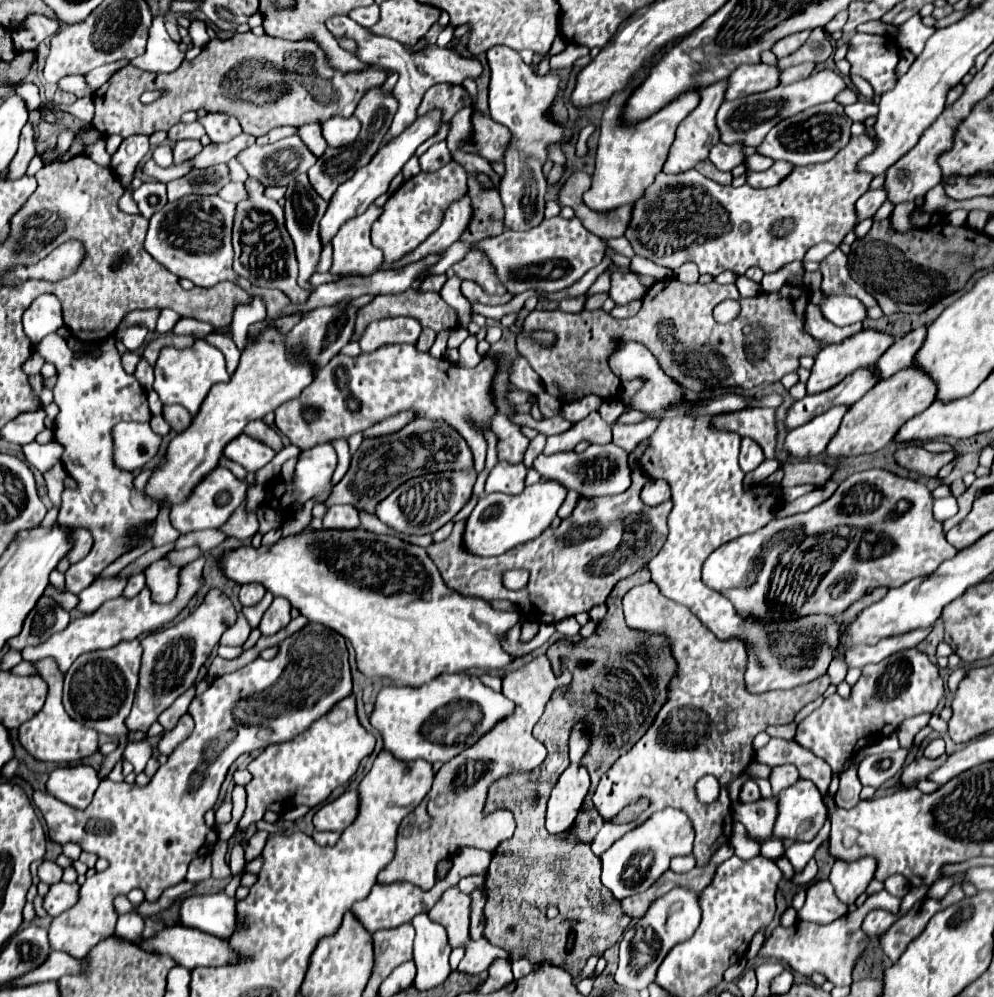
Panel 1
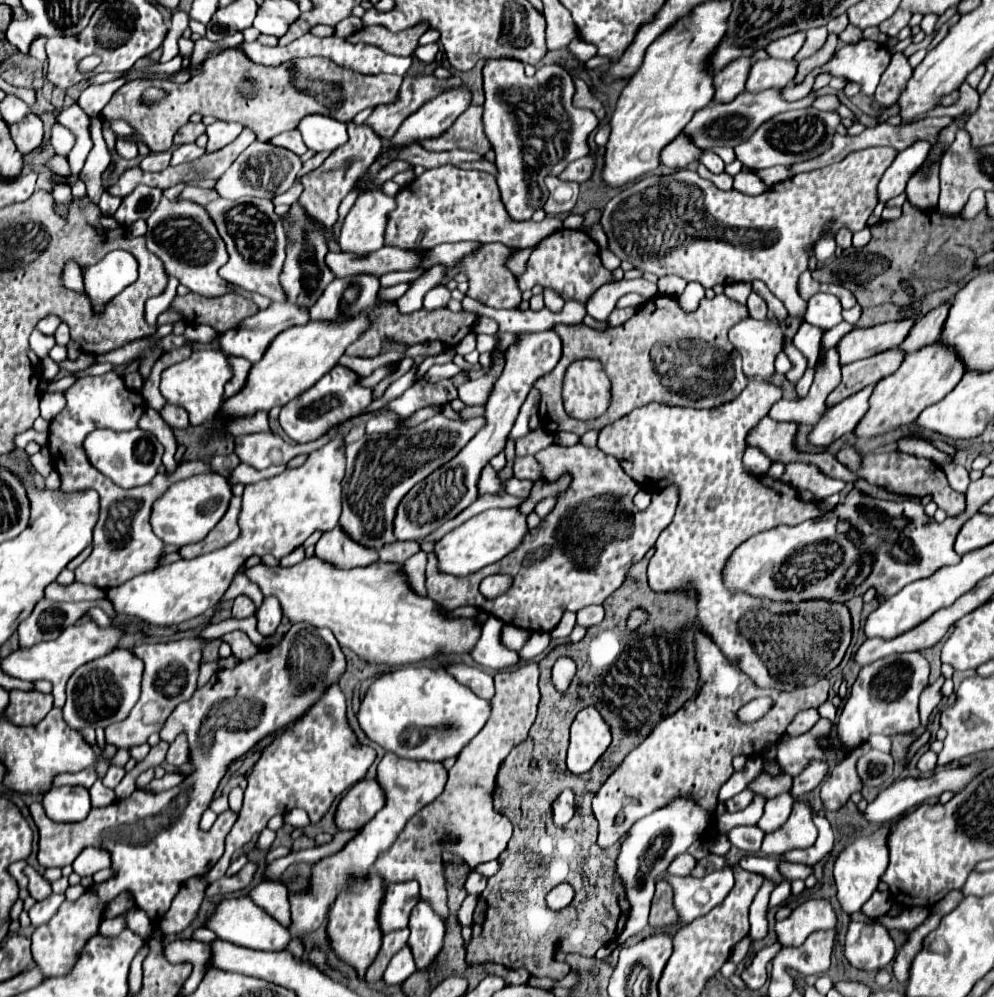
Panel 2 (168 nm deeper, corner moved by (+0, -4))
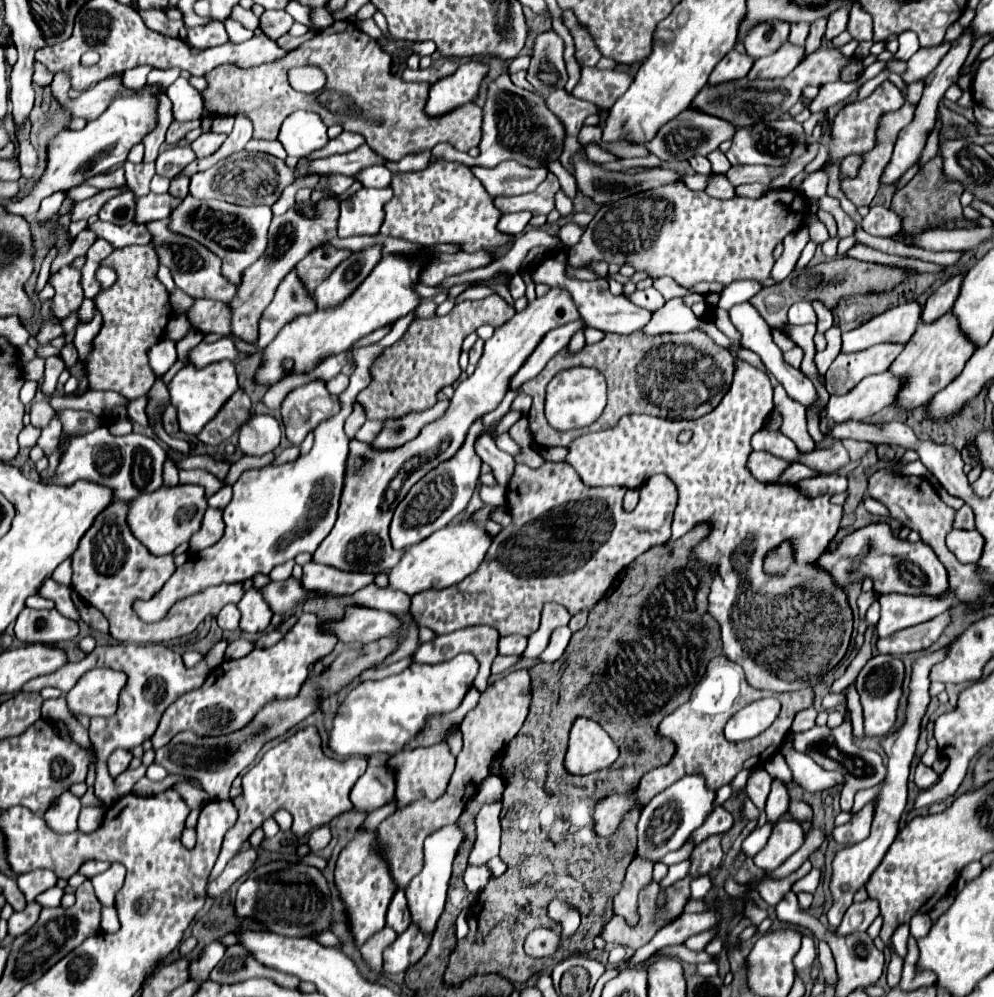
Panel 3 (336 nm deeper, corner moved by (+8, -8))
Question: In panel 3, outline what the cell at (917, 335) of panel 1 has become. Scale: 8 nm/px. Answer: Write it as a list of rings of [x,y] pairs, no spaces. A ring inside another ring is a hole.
[[[962,274],[946,280],[942,286],[938,286],[926,300],[924,308],[922,308],[922,322],[932,322],[934,318],[946,314],[948,310],[952,310],[958,292],[960,292],[960,282],[962,282]]]

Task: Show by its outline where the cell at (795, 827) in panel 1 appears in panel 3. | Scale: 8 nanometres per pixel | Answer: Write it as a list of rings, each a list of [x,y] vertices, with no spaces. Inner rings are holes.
[[[780,818],[768,838],[768,844],[754,856],[754,864],[764,872],[778,868],[804,842],[802,826],[794,818]]]

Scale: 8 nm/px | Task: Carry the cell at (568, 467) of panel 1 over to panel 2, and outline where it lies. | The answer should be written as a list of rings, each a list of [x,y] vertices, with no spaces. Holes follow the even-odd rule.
[[[516,456],[514,476],[516,476],[516,478],[526,478],[526,480],[536,482],[536,480],[542,478],[542,466],[536,462],[534,456],[524,456],[524,458],[518,458],[518,456]]]

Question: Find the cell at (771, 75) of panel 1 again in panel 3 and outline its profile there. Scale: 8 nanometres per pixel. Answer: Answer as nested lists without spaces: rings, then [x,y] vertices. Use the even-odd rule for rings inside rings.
[[[784,42],[774,54],[758,58],[748,72],[748,78],[784,78],[790,74],[804,58],[804,48]]]

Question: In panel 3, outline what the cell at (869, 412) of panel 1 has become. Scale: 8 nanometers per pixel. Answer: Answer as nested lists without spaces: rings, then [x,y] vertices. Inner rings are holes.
[[[946,312],[942,318],[930,324],[920,324],[914,336],[906,342],[902,354],[890,366],[890,372],[894,376],[902,376],[904,382],[904,388],[900,390],[900,398],[896,404],[904,410],[912,410],[934,398],[938,390],[946,388],[952,382],[952,378],[956,378],[962,372],[962,366],[970,360],[970,354],[974,354],[974,350],[974,342],[960,330],[960,322],[952,312]]]

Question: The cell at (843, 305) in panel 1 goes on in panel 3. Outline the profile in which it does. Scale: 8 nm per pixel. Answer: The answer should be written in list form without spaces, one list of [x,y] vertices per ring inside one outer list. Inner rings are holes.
[[[796,302],[790,306],[788,310],[788,322],[798,326],[798,324],[808,324],[808,322],[816,322],[816,314],[812,310],[810,302]]]

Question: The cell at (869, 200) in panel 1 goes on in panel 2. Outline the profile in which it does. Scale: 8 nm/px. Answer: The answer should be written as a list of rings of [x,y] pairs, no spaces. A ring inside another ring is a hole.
[[[916,142],[914,146],[898,152],[892,166],[884,172],[880,184],[878,184],[878,200],[888,202],[890,198],[904,192],[908,178],[920,168],[920,164],[926,160],[926,154],[930,150],[930,142]]]

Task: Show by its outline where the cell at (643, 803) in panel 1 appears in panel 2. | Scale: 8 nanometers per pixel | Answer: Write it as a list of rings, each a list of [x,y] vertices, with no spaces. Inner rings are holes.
[[[654,550],[634,564],[624,586],[604,602],[604,624],[590,628],[582,642],[560,644],[544,660],[540,660],[542,700],[538,706],[536,724],[532,726],[526,742],[516,746],[502,762],[496,776],[494,810],[512,820],[514,836],[504,854],[498,858],[500,872],[488,878],[488,886],[480,896],[484,902],[484,920],[474,920],[472,942],[466,950],[466,960],[470,962],[498,962],[514,970],[526,968],[532,976],[550,976],[562,980],[570,972],[570,966],[556,962],[556,944],[560,944],[564,952],[594,956],[598,948],[614,942],[624,930],[628,906],[622,886],[614,878],[614,866],[606,870],[606,850],[598,848],[596,844],[598,822],[588,809],[590,806],[576,802],[578,811],[572,820],[558,827],[550,822],[550,804],[564,788],[574,788],[576,800],[590,800],[608,774],[626,758],[626,754],[654,730],[656,722],[682,708],[698,688],[692,632],[700,628],[700,624],[696,620],[694,592],[658,594],[650,590],[646,566],[652,554]],[[634,606],[646,608],[650,612],[650,622],[638,630],[626,630],[626,614]],[[600,630],[612,634],[614,646],[610,646],[610,652],[606,652],[602,646],[596,646],[596,652],[592,650],[596,638],[600,638]],[[558,656],[572,656],[578,664],[568,694],[556,692],[550,682],[550,670]],[[586,706],[596,706],[600,710],[614,734],[614,740],[608,748],[608,758],[602,758],[584,774],[572,774],[564,762],[568,728],[574,714]],[[606,762],[610,764],[610,772]],[[542,870],[546,870],[546,874],[542,874]],[[554,870],[558,870],[558,874],[554,874]],[[566,870],[584,870],[584,882],[576,882],[584,886],[574,886],[574,900],[564,910],[552,912],[546,908],[544,896],[550,892],[550,888],[554,888],[554,884],[564,882],[562,874],[566,874]],[[594,870],[598,870],[598,874],[594,874]],[[574,926],[578,926],[578,944]]]

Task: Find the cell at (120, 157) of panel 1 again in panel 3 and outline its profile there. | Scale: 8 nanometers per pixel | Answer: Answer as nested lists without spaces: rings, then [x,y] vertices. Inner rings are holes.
[[[146,84],[130,96],[116,98],[96,120],[88,122],[82,130],[64,130],[48,142],[48,160],[44,174],[34,182],[32,190],[20,198],[4,204],[4,210],[14,216],[32,218],[40,208],[40,202],[54,192],[68,192],[80,186],[84,180],[96,174],[104,174],[114,164],[126,162],[132,146],[140,144],[142,138],[152,132],[158,124],[158,94],[164,92],[160,84]]]

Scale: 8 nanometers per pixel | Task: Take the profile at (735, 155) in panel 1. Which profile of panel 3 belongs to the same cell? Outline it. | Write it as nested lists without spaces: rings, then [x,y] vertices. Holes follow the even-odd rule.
[[[692,156],[688,162],[694,168],[694,172],[698,172],[698,174],[710,174],[710,162],[708,162],[708,158],[704,158],[704,156]]]

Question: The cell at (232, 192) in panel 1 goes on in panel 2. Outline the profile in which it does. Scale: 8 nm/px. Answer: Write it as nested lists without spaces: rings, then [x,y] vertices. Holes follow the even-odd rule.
[[[188,186],[188,188],[182,192],[180,200],[184,200],[184,198],[190,198],[190,200],[194,200],[194,202],[198,202],[198,204],[202,204],[202,206],[204,206],[204,204],[208,204],[208,202],[214,202],[214,200],[218,200],[220,196],[218,196],[218,192],[216,192],[216,190]]]

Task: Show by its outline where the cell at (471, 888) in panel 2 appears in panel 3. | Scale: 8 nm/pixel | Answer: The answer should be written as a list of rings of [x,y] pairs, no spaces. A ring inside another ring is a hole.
[[[488,864],[468,866],[464,872],[464,884],[472,894],[480,894],[490,878],[492,878],[492,870],[488,868]]]

